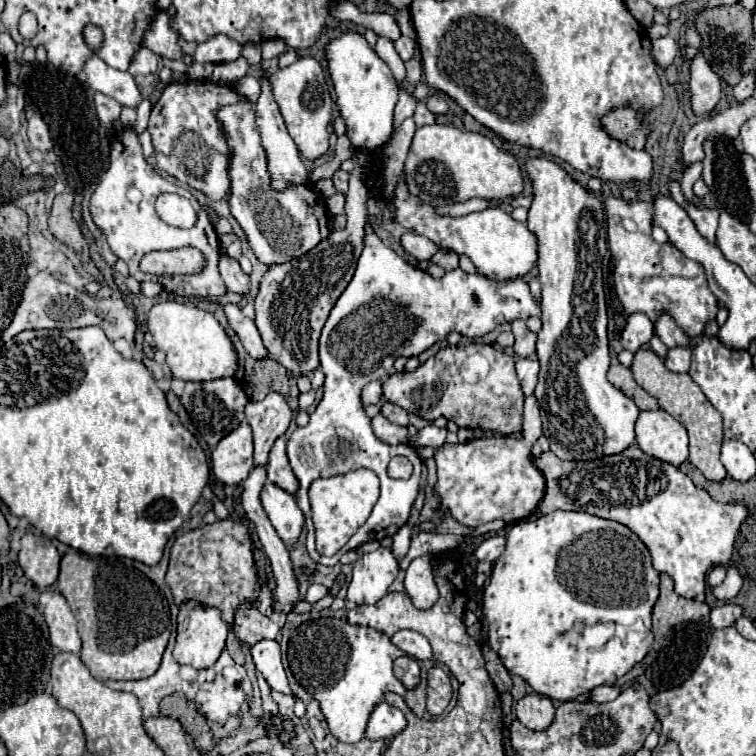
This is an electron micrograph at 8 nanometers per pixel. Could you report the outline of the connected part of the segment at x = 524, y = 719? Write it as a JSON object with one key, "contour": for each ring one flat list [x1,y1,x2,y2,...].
{"contour":[[532,692,516,702,516,716,530,730,546,730,554,720,554,704,548,696]]}

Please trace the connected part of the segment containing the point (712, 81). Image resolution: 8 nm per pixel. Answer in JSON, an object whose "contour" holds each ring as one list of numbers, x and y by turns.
{"contour":[[698,54,690,68,690,92,692,110,696,116,706,116,720,100,720,76,708,66,702,54]]}

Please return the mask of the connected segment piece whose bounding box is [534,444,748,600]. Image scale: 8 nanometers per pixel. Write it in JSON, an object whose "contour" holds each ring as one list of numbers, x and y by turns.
{"contour":[[636,444,628,446,624,452,602,456,598,460,588,462,560,460,554,452,548,450,536,456,534,464,546,478,546,494,538,506,542,514,550,514,554,510,578,510,628,526,646,544,654,568,658,572,670,574,676,586,676,594,684,598,704,600,708,576,706,572,716,564,728,564,734,550,738,528,748,516,748,506,744,502,714,502,706,490,694,486,694,482,676,466,644,454]]}

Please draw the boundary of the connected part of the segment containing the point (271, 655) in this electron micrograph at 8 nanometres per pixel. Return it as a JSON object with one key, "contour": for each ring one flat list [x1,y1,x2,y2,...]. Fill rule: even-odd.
{"contour":[[260,640,250,646,250,656,254,660,254,666,262,672,270,688,292,694,288,688,288,678,280,660,280,646,276,640]]}

